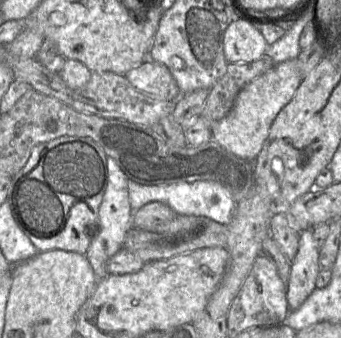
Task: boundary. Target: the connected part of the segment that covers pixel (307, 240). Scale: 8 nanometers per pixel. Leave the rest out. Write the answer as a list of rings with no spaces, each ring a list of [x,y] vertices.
[[[312,229],[300,232],[298,251],[291,261],[287,282],[287,302],[290,311],[298,309],[317,288],[316,279],[320,272],[319,249],[315,245]]]

